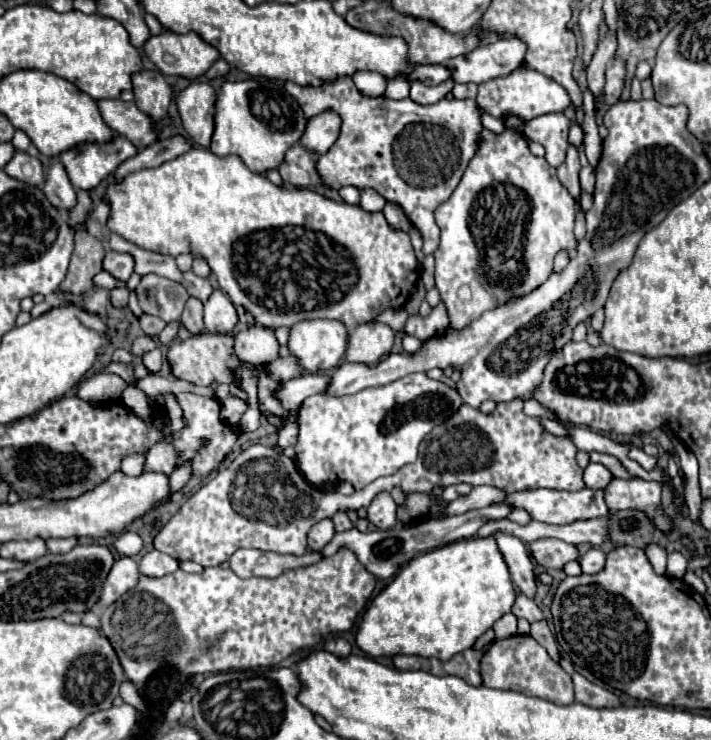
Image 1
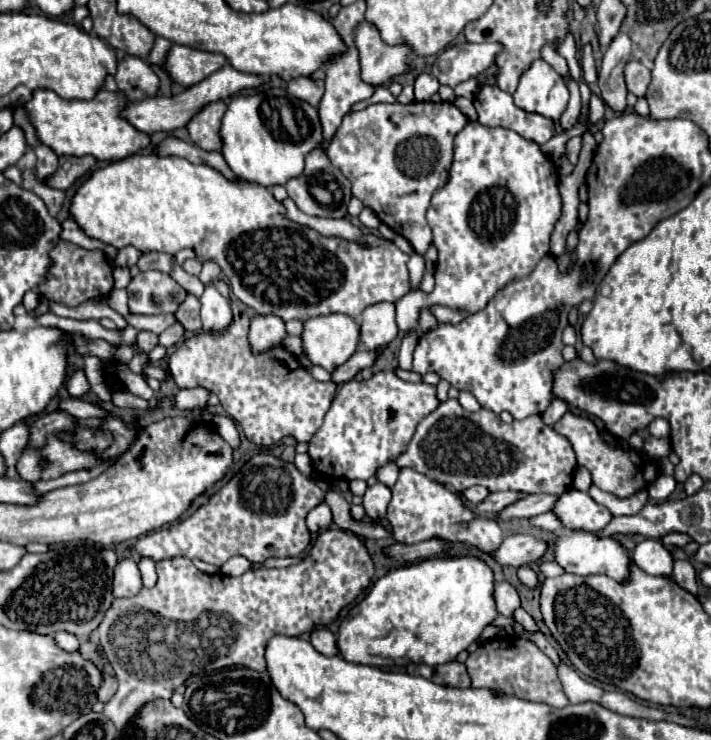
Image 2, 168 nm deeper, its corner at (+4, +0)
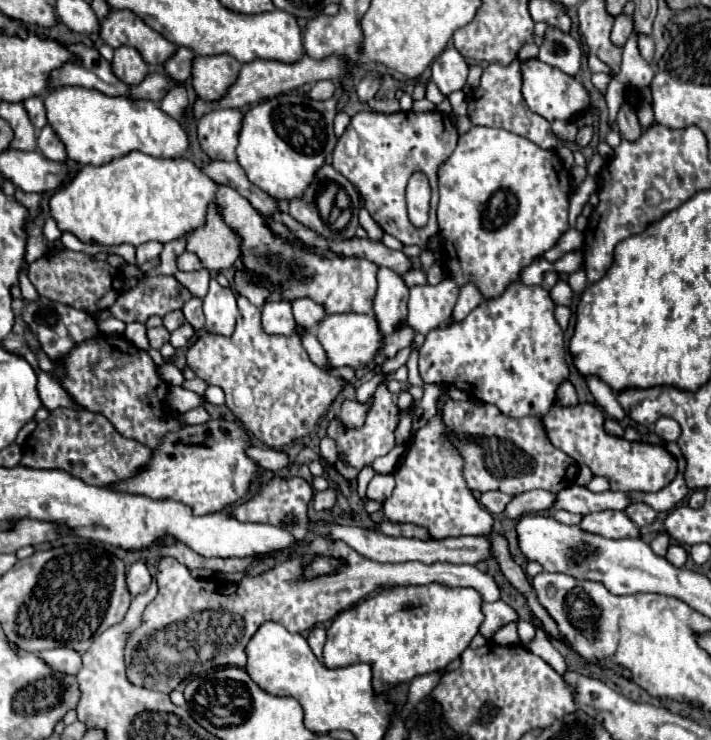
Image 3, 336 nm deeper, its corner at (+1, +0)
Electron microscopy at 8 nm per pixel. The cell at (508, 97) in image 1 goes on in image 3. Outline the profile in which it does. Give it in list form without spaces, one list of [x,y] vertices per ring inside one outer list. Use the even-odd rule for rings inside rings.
[[[529,58],[521,62],[521,74],[523,74],[523,98],[535,114],[543,116],[545,120],[575,120],[579,114],[589,108],[589,92],[585,86],[561,70],[555,70],[555,66],[547,66],[545,62],[539,62],[537,58]]]

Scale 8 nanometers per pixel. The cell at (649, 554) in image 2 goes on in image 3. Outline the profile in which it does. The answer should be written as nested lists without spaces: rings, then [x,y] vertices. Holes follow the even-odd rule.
[[[665,532],[663,534],[659,534],[653,542],[651,542],[651,550],[655,550],[655,554],[659,554],[661,558],[665,558],[665,554],[667,554],[667,548],[669,548],[671,542],[670,536],[667,536]]]

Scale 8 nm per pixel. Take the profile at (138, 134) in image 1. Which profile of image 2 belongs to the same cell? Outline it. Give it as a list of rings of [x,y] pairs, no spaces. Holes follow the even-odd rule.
[[[230,64],[220,68],[218,72],[214,72],[212,76],[208,76],[206,80],[202,80],[200,84],[184,90],[182,94],[178,96],[172,96],[172,98],[160,98],[160,96],[154,96],[154,98],[146,98],[142,102],[130,102],[128,108],[122,112],[122,116],[134,126],[138,128],[140,132],[146,132],[146,134],[154,134],[154,132],[160,132],[160,130],[176,130],[176,128],[182,128],[190,122],[190,118],[194,118],[204,106],[212,104],[212,102],[218,102],[218,100],[226,100],[226,98],[232,98],[234,94],[238,94],[240,90],[246,90],[246,88],[258,88],[260,84],[264,84],[264,78],[262,76],[256,76],[256,74],[246,74],[246,72],[240,72],[236,68],[232,68]]]

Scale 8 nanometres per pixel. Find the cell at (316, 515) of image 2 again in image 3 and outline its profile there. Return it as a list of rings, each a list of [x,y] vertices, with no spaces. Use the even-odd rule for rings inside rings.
[[[329,488],[329,490],[323,490],[323,492],[315,492],[315,498],[313,498],[313,506],[315,510],[331,510],[335,504],[335,492]]]

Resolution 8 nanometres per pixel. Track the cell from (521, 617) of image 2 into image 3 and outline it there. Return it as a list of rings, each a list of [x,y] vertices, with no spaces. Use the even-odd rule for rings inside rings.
[[[497,600],[497,602],[491,602],[491,604],[483,604],[483,614],[485,614],[485,620],[483,620],[483,624],[481,624],[481,634],[485,636],[485,638],[491,638],[491,634],[497,630],[497,628],[501,628],[503,624],[509,624],[509,622],[515,622],[519,616],[517,616],[517,612],[509,606],[509,604],[505,604],[503,600]]]

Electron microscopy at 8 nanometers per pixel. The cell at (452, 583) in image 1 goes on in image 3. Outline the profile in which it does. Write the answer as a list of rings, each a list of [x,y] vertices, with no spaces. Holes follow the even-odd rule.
[[[431,582],[427,586],[385,588],[379,594],[341,612],[333,620],[331,628],[327,630],[323,664],[327,668],[341,668],[341,666],[365,662],[373,668],[375,692],[383,692],[389,686],[395,686],[399,682],[409,682],[419,674],[429,674],[433,670],[445,668],[449,662],[461,656],[461,652],[469,648],[473,636],[479,632],[479,626],[483,622],[481,604],[483,604],[483,596],[475,588],[443,586],[439,582]]]

